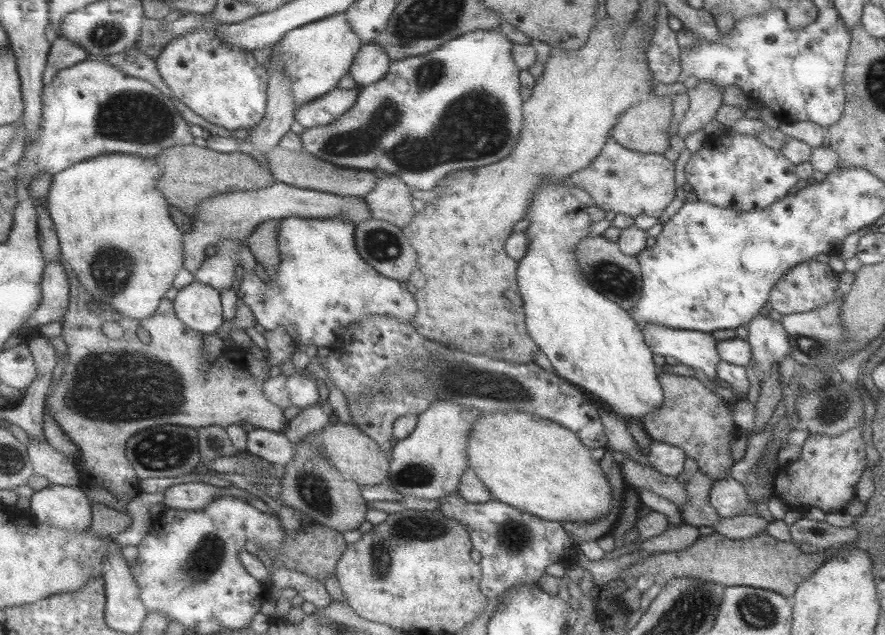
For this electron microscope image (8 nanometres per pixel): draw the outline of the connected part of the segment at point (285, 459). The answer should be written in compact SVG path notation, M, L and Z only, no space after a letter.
M249 428L248 451L252 454L262 456L269 462L285 466L295 456L294 443L285 432Z

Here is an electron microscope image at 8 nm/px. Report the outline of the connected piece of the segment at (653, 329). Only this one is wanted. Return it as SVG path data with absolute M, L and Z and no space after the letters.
M661 324L641 327L643 338L659 356L672 356L679 364L702 370L709 379L716 376L715 367L721 361L717 356L717 342L711 334L695 330L677 330Z

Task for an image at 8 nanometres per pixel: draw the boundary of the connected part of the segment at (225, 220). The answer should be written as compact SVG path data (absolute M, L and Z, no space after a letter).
M276 181L271 187L260 190L238 191L219 194L219 197L203 201L197 215L193 216L191 231L183 234L186 249L184 268L193 276L206 263L207 246L216 246L221 240L248 240L253 232L269 220L285 220L290 217L327 219L347 217L359 225L371 219L371 210L363 196L341 196L331 192L321 192Z

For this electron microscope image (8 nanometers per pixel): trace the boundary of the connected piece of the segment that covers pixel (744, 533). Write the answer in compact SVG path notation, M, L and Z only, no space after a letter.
M737 515L727 518L720 517L713 529L724 537L732 539L747 539L765 531L768 521L760 515Z

